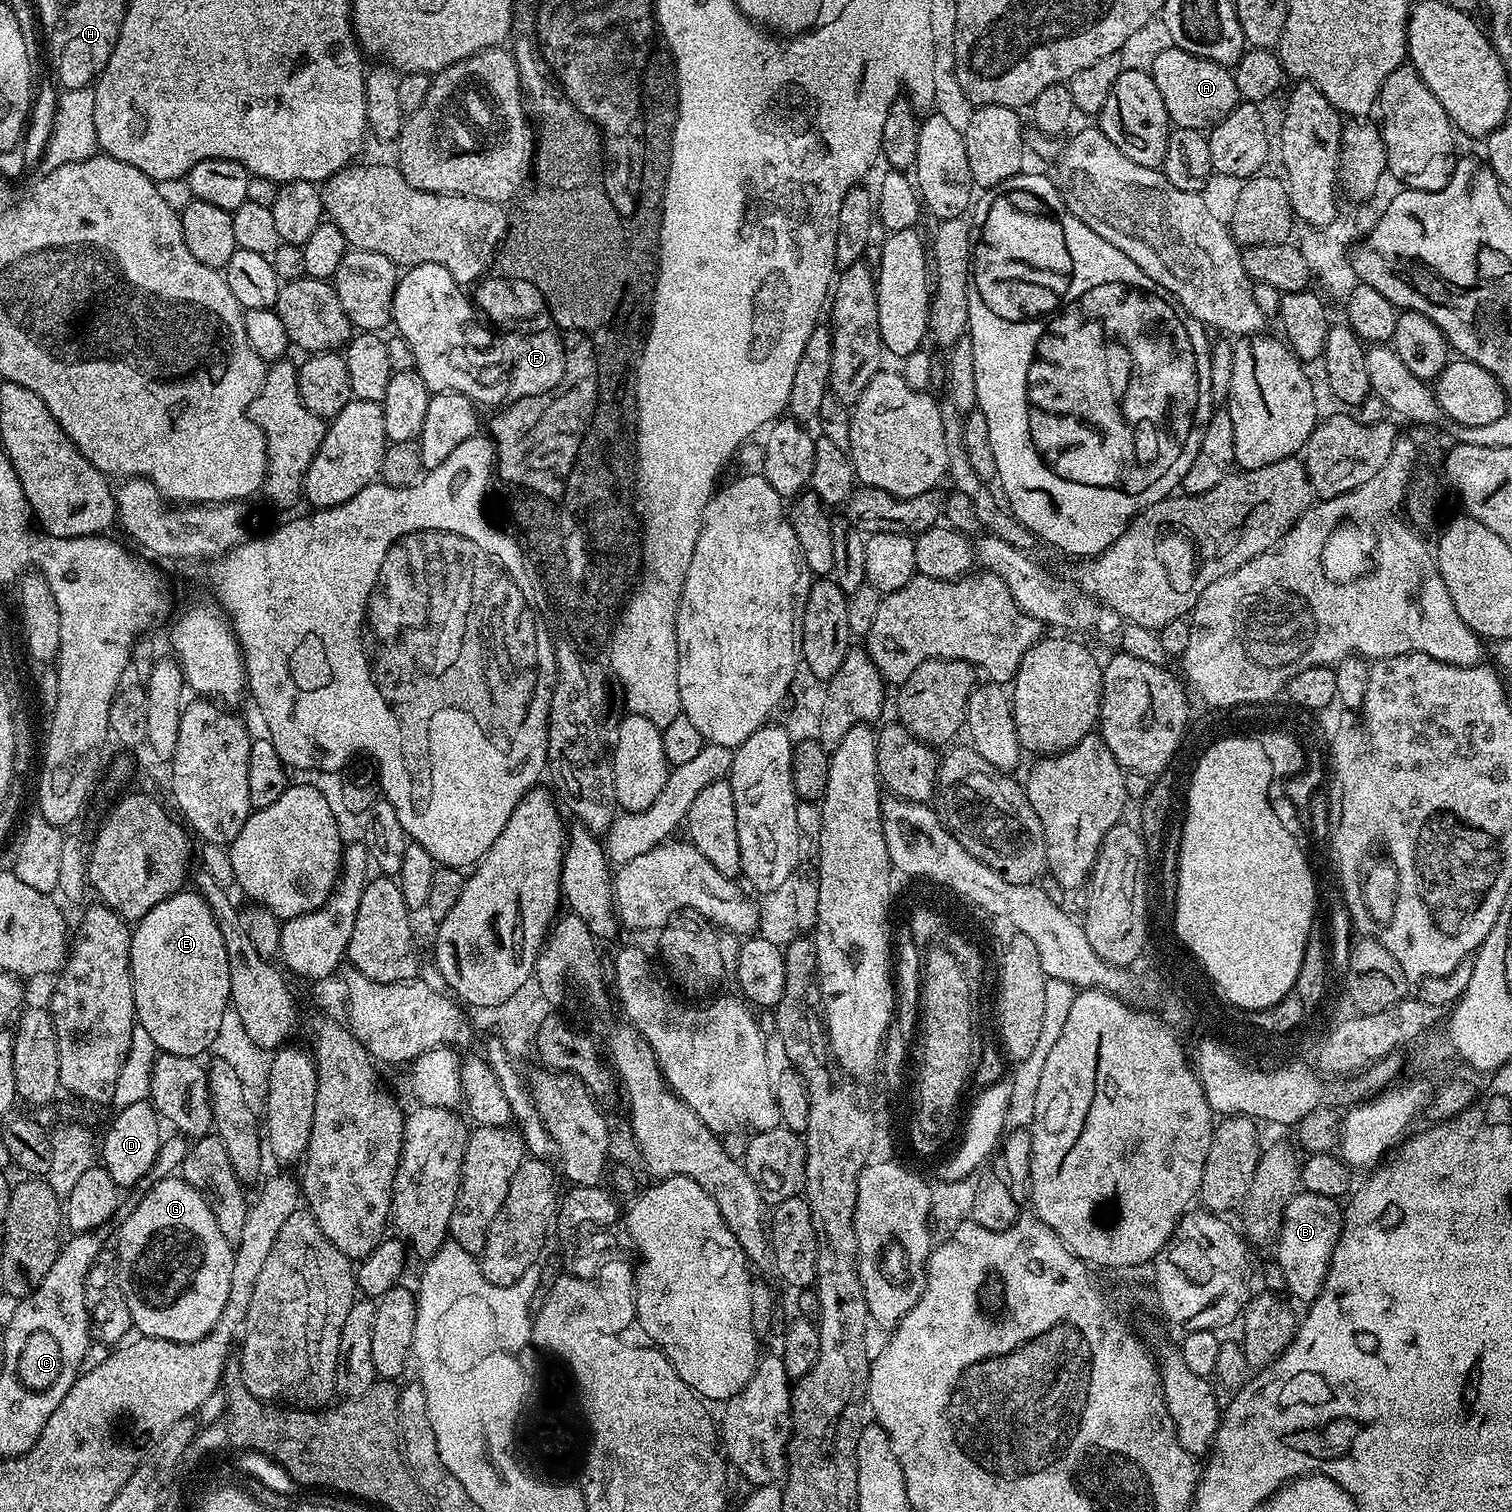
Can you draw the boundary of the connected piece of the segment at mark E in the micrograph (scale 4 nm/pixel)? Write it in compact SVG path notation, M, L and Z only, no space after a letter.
M181 890L158 902L135 925L130 946L134 1006L139 1027L150 1034L160 1052L191 1058L211 1049L221 1029L223 1014L230 1005L230 966L226 958L226 942L218 922L199 891Z

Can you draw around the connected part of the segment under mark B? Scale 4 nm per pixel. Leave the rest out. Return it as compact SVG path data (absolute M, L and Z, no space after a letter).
M1303 1190L1297 1192L1284 1211L1280 1233L1274 1241L1274 1259L1276 1265L1282 1270L1286 1278L1286 1286L1291 1295L1296 1295L1303 1302L1315 1300L1316 1295L1324 1289L1324 1279L1328 1273L1328 1267L1332 1261L1332 1255L1336 1249L1336 1244L1340 1241L1340 1231L1344 1228L1344 1212L1339 1208L1337 1201L1330 1196L1319 1196L1313 1192Z

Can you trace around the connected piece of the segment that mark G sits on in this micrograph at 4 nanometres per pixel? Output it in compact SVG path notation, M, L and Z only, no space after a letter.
M173 1178L171 1180L160 1180L144 1196L135 1201L136 1205L132 1208L132 1213L120 1224L120 1237L114 1243L116 1253L116 1275L120 1278L122 1294L126 1298L126 1306L130 1306L130 1318L132 1319L133 1329L140 1336L153 1336L162 1338L170 1342L179 1344L189 1344L198 1342L203 1336L208 1336L210 1330L218 1322L222 1310L226 1306L226 1298L230 1298L230 1270L234 1270L234 1251L233 1245L223 1236L215 1221L211 1208L204 1199L202 1192L190 1185L183 1178Z

